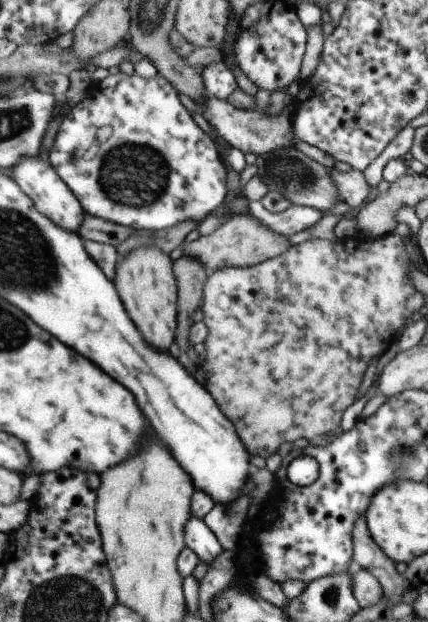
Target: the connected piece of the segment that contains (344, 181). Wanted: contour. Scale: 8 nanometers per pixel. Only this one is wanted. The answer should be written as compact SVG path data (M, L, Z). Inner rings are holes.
M358 170L331 171L329 176L334 183L334 187L336 187L336 195L350 208L360 207L371 197L368 194L370 187L364 179L363 172Z

